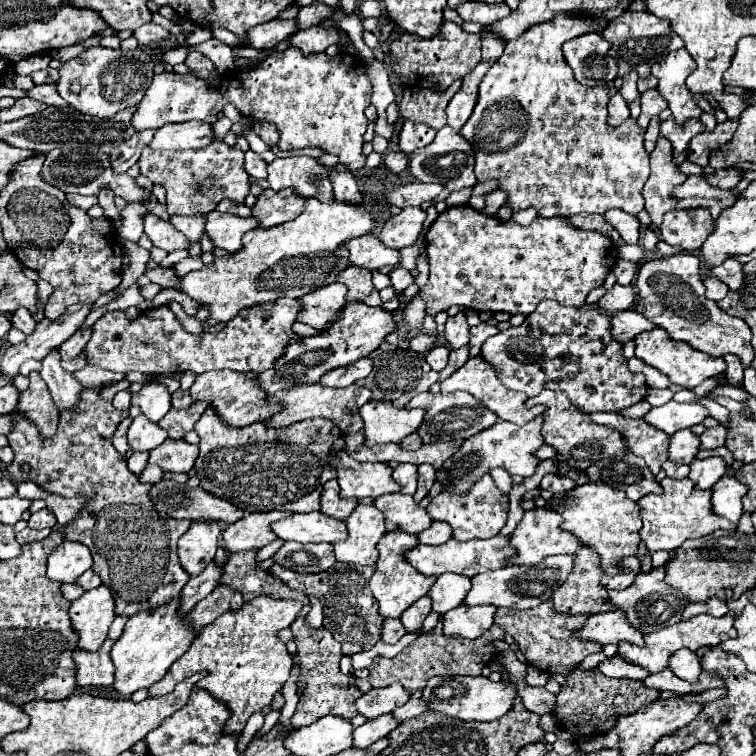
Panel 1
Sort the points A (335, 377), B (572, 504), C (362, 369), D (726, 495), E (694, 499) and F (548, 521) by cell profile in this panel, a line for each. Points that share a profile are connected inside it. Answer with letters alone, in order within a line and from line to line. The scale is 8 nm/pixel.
A C
B
D
E
F

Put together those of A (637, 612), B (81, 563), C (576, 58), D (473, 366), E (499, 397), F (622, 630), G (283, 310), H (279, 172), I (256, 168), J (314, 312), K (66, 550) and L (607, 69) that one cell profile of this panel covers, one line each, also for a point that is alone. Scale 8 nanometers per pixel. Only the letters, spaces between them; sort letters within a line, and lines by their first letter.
A
B K
C L
D E
F
G
H
I
J

